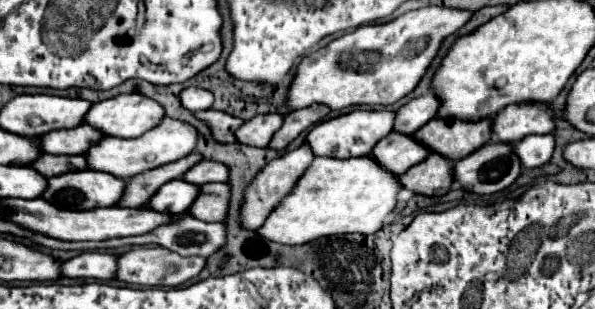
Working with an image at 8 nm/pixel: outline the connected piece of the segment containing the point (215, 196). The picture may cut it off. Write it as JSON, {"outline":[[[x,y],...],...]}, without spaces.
{"outline":[[[206,184],[190,208],[194,218],[204,222],[226,222],[230,208],[230,184]]]}

